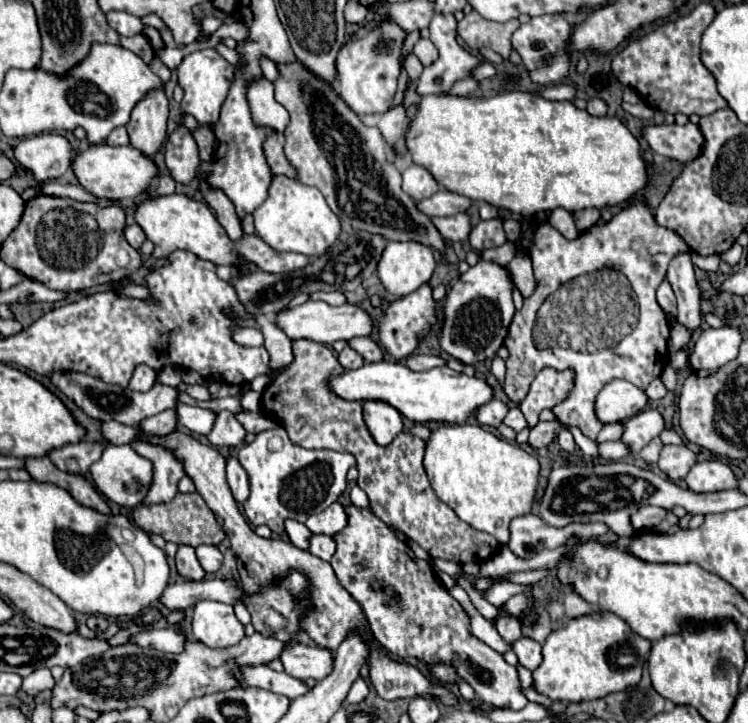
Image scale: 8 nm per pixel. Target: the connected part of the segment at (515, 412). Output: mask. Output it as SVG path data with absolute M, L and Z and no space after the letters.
M514 405L514 407L510 409L510 413L506 415L504 423L506 423L506 425L510 425L512 429L516 429L516 431L522 431L524 427L528 427L528 423L526 423L524 415L520 413L520 407L518 407L518 405Z

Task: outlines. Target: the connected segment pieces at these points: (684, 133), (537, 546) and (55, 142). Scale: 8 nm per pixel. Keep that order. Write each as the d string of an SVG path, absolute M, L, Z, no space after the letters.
M694 123L680 125L650 125L644 129L644 139L648 141L650 149L658 155L670 157L680 163L694 161L702 153L704 137L700 127Z
M528 513L510 521L508 549L520 559L530 559L542 549L556 549L564 545L572 535L578 535L580 539L594 539L606 535L608 531L610 529L604 523L570 523L562 529L556 529L548 527L538 515Z
M42 133L22 139L14 147L14 157L36 181L46 181L66 173L72 163L72 145L64 135Z

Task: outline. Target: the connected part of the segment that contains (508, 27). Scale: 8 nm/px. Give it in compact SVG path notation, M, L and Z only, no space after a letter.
M472 11L458 22L458 36L466 41L466 45L470 49L490 47L508 61L508 57L510 57L508 41L518 27L520 27L518 19L512 19L506 23L496 23L496 21L486 21L476 11Z

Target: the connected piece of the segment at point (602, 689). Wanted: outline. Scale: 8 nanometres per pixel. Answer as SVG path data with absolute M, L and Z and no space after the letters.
M614 613L584 615L548 635L542 645L542 663L532 671L532 685L552 701L592 701L634 687L640 681L650 641L634 633Z

